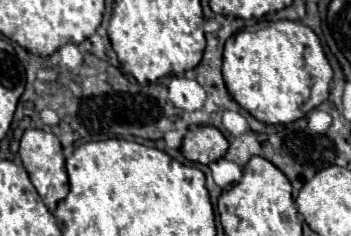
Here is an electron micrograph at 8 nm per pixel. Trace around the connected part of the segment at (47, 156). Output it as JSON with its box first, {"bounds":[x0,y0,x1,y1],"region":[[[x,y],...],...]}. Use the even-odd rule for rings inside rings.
{"bounds":[20,129,70,211],"region":[[[26,129],[22,139],[20,139],[20,159],[24,169],[30,175],[32,185],[36,187],[38,195],[42,197],[42,201],[46,203],[46,207],[50,211],[56,211],[58,201],[62,201],[70,187],[68,187],[68,175],[66,175],[66,167],[64,167],[64,155],[62,155],[62,145],[56,139],[54,133],[46,133],[42,129]]]}

